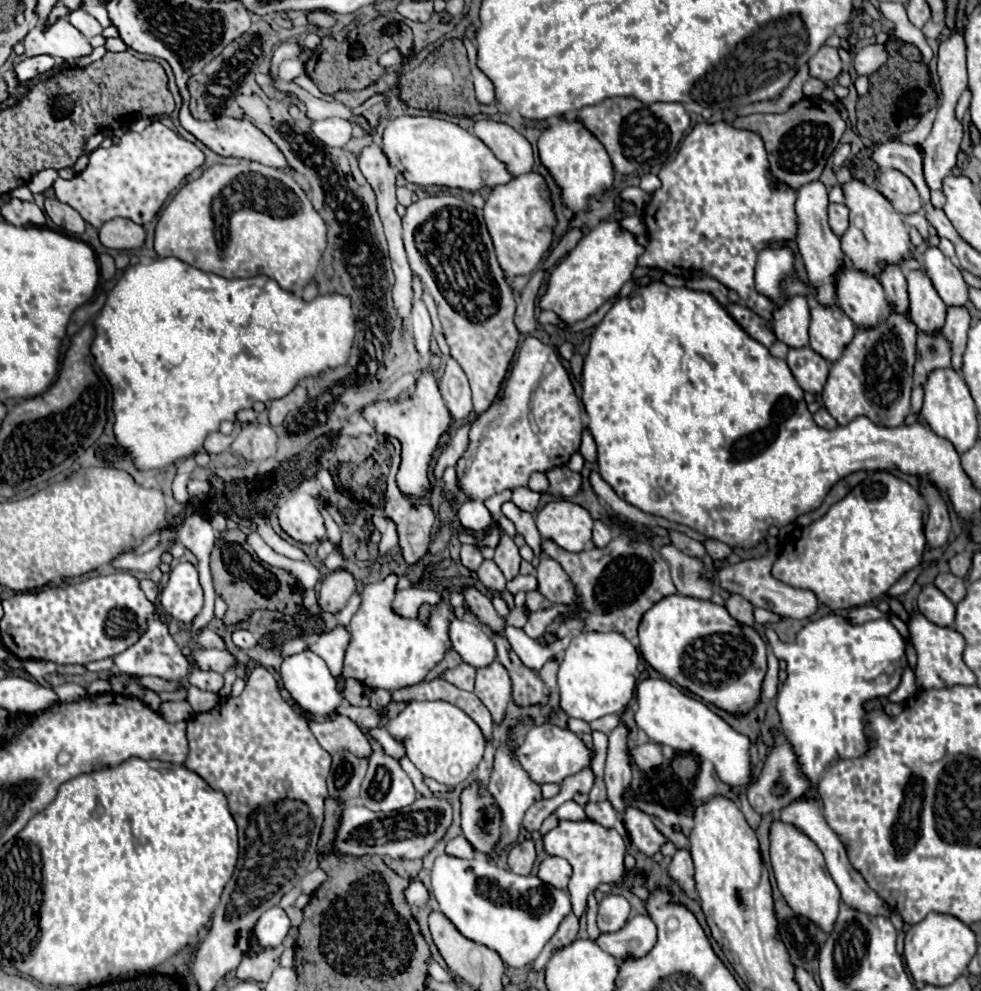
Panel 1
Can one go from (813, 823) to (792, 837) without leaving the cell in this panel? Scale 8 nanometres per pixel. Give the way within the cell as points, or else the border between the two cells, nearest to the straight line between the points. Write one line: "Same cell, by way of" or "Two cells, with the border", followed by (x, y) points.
Two cells, with the border (778, 817), (782, 821), (792, 823), (792, 825), (798, 827), (800, 831), (803, 831), (816, 843), (818, 849), (824, 854), (826, 867), (832, 877)

